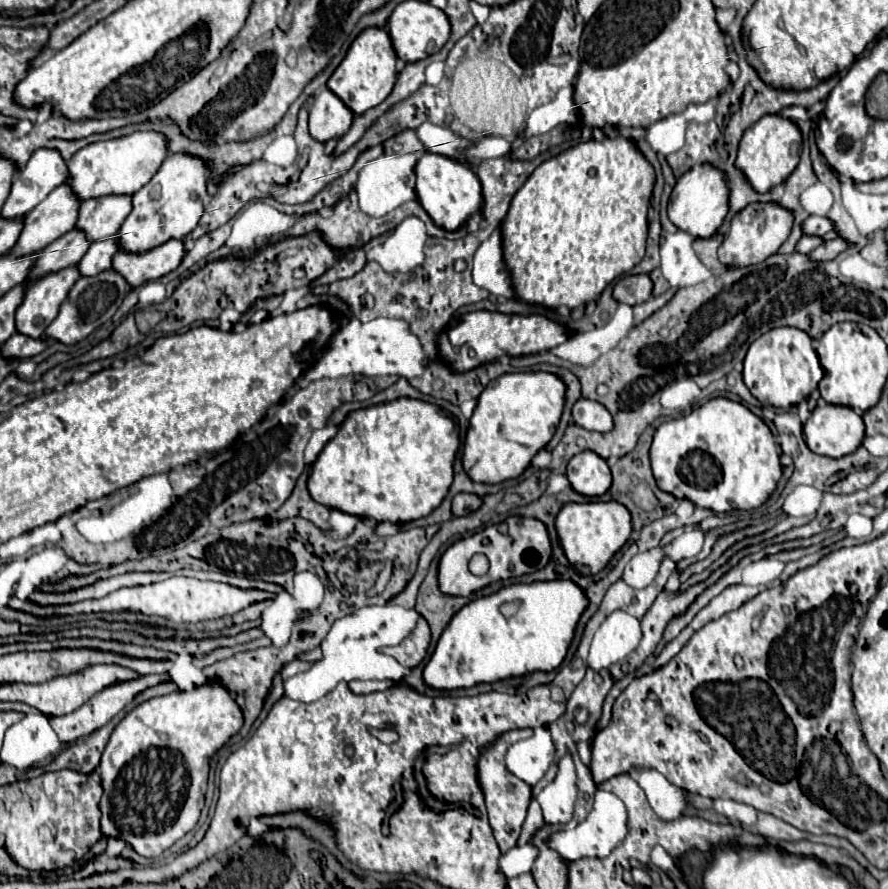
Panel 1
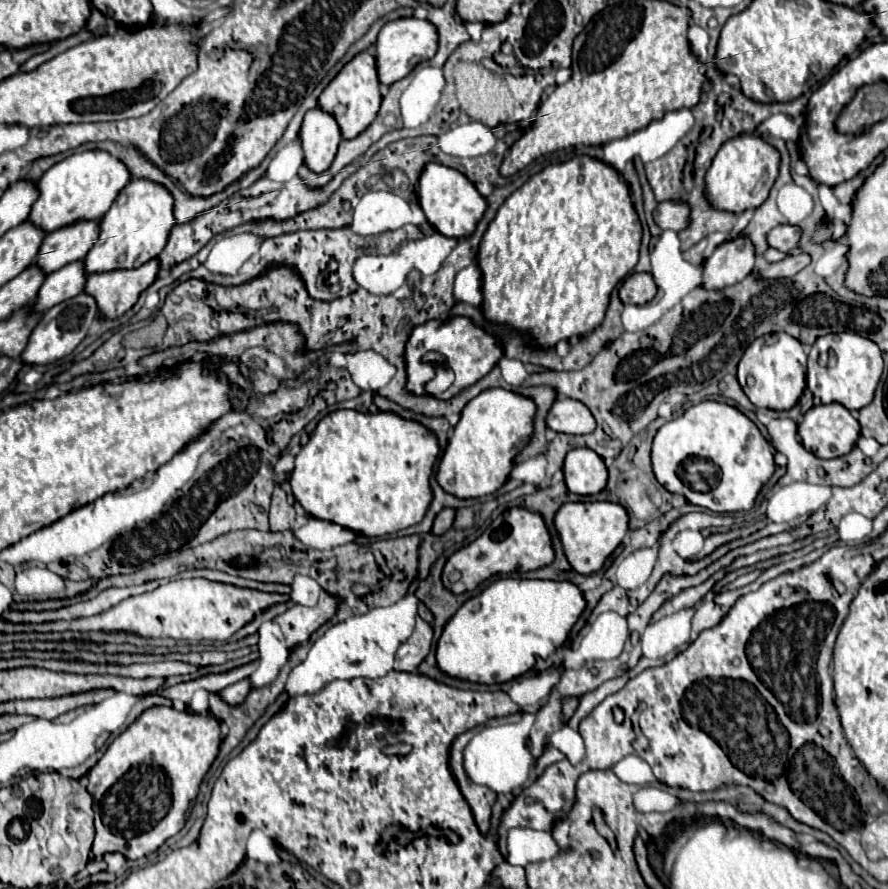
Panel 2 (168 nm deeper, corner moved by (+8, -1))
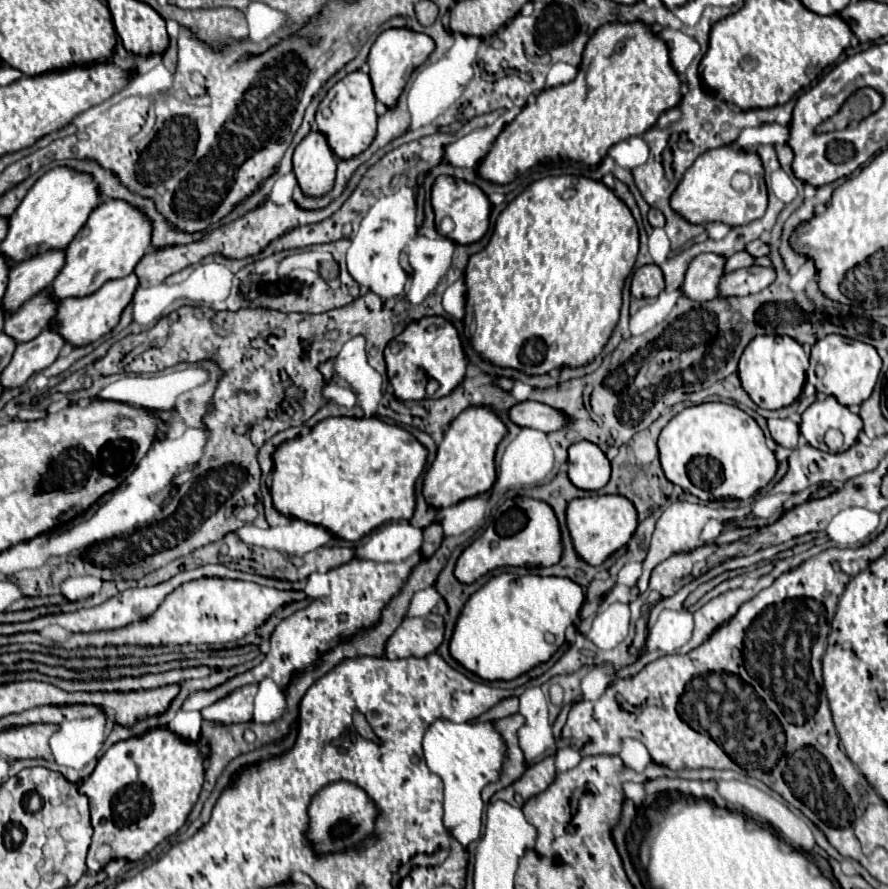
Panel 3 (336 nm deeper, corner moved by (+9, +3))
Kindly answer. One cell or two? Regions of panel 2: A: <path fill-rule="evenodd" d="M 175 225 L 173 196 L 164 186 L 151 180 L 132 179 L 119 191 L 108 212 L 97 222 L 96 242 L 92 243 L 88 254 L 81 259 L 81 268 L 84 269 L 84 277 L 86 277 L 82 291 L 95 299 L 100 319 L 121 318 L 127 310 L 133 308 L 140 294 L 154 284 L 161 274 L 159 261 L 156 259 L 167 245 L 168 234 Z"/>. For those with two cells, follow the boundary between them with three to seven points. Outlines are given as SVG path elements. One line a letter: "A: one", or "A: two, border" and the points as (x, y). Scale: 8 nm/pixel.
A: two, border (156, 258), (153, 257), (137, 268), (96, 272), (86, 277)

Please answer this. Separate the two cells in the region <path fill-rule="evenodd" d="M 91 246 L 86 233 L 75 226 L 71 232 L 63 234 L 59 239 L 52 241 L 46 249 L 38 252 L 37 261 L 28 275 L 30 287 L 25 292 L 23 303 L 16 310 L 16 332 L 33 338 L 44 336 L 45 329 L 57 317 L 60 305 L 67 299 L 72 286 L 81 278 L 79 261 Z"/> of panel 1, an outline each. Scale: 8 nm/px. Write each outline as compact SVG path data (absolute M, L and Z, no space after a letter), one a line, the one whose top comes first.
M75 226L71 232L63 234L47 245L46 249L42 249L42 252L38 252L37 261L28 275L28 281L32 283L34 278L40 278L51 271L79 264L89 246L91 242L87 239L86 233Z
M78 264L34 278L16 310L16 332L33 338L44 336L79 278Z

